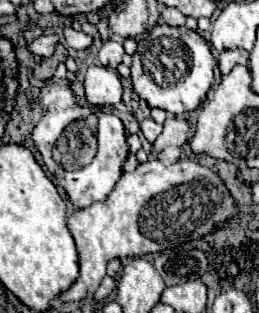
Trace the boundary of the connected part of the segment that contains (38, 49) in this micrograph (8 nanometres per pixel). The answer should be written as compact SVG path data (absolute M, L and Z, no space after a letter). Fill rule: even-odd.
M43 34L43 36L35 38L29 48L31 48L33 54L47 58L47 56L53 56L57 44L59 44L59 36L57 34Z

